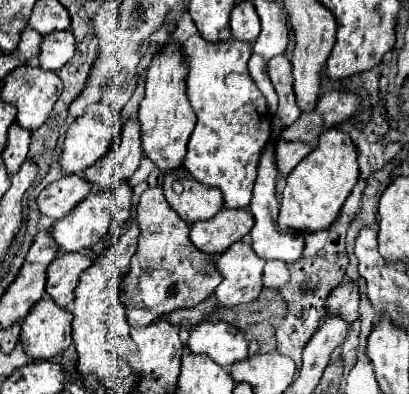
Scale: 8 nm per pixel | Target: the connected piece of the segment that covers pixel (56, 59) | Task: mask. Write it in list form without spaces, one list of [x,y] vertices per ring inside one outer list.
[[[51,31],[43,35],[39,61],[49,71],[59,71],[75,53],[73,33],[67,31]]]

